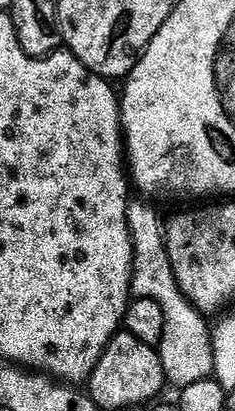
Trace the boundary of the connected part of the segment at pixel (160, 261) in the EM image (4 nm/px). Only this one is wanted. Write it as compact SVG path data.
M131 203L126 209L130 241L134 244L134 277L130 290L135 297L147 296L160 302L166 325L161 344L157 345L158 357L166 371L166 383L178 390L192 386L192 382L209 380L215 375L213 366L213 338L207 317L195 308L194 303L182 293L172 268L170 254L166 249L163 225L158 225L158 216L142 204Z

